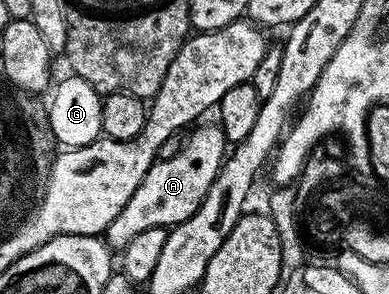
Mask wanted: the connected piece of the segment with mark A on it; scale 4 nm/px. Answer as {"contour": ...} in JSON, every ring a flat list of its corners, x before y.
{"contour":[[220,125,200,126,188,131,189,139,187,136,182,141,175,156,154,162,143,176,139,188,132,193,131,200,127,201,119,216,106,228,103,237,114,251,124,250,127,244,131,244,131,240,135,240,135,236,139,236,139,232,147,232,147,228,178,226,196,212,199,204,203,204,221,170,221,163,227,157,227,143]]}

